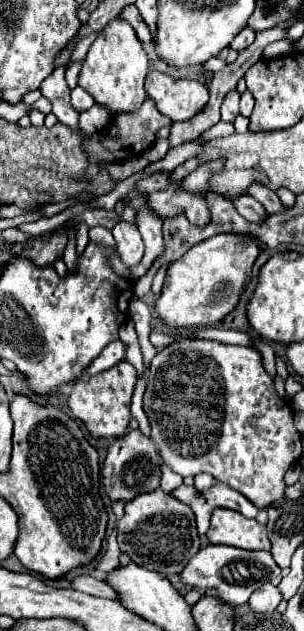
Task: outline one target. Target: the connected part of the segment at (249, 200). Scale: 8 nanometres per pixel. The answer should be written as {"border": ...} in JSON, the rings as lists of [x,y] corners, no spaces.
{"border":[[[243,195],[243,197],[235,197],[235,201],[231,201],[235,205],[235,209],[239,211],[239,215],[243,215],[247,221],[253,221],[253,223],[259,223],[267,213],[263,209],[263,205],[259,201],[255,201],[253,197],[249,195]]]}

